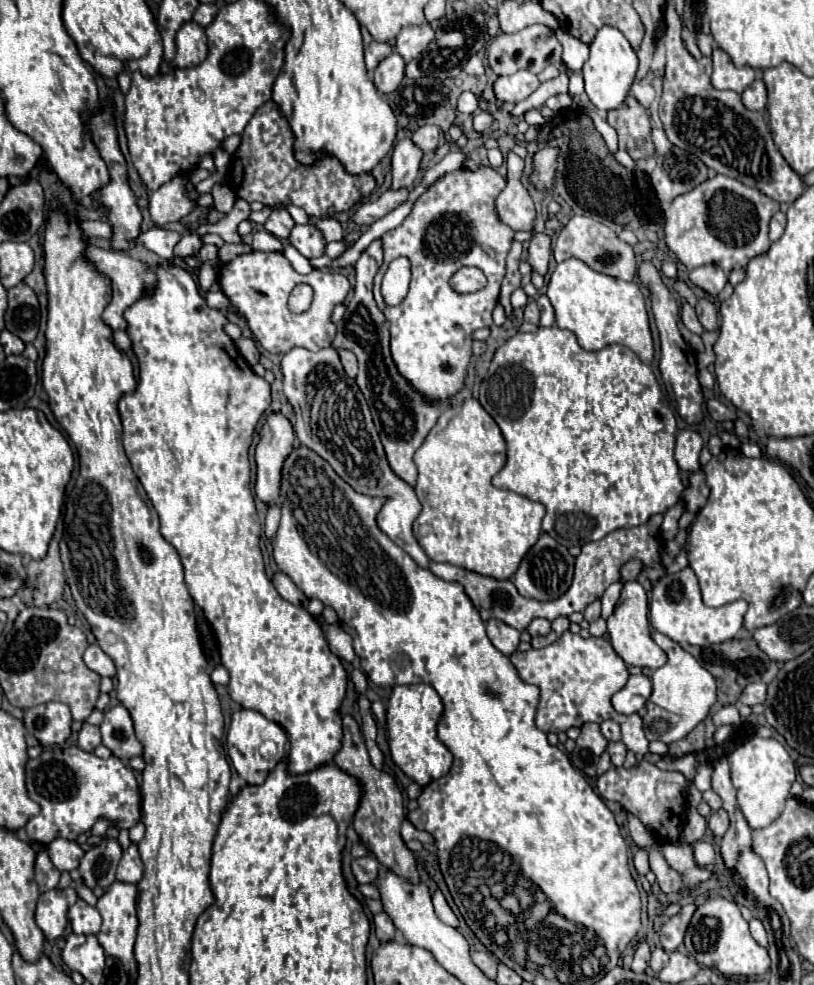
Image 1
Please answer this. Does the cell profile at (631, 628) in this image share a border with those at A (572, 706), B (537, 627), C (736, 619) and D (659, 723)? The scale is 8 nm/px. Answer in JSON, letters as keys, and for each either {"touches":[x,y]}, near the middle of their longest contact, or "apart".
{"A":{"touches":[617,654]},"B":"apart","C":{"touches":[648,611]},"D":{"touches":[660,648]}}

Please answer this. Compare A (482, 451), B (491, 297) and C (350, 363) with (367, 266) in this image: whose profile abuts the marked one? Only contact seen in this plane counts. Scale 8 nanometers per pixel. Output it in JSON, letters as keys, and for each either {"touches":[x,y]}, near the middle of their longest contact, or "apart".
{"A":{"touches":[420,446]},"B":{"touches":[389,335]},"C":{"touches":[355,357]}}

